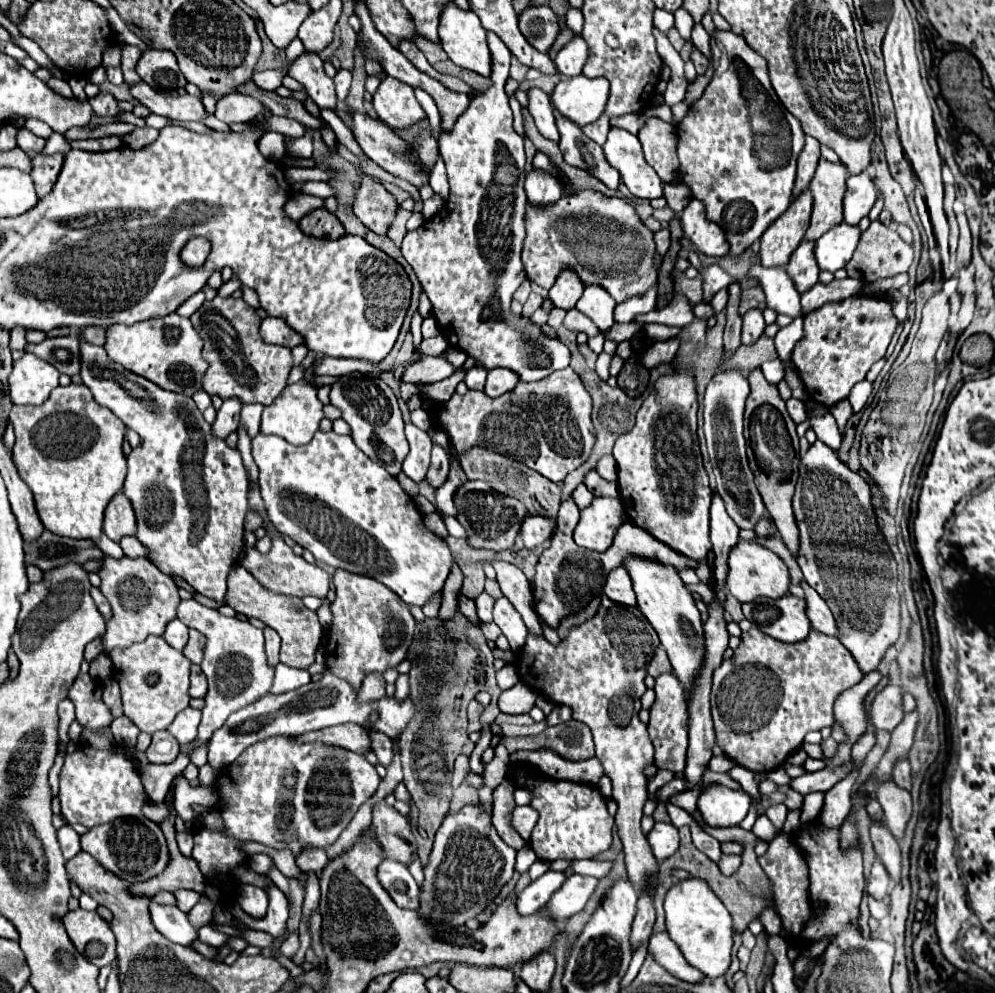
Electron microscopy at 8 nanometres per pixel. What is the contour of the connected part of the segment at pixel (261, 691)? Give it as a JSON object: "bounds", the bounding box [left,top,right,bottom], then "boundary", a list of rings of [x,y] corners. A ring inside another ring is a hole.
{"bounds":[177,599,275,743],"boundary":[[[195,599],[181,601],[177,607],[177,619],[181,619],[185,625],[191,629],[203,631],[207,637],[205,645],[205,657],[201,663],[203,673],[207,675],[207,695],[205,695],[205,707],[201,723],[199,723],[199,735],[197,743],[203,743],[211,737],[227,717],[251,703],[255,703],[259,697],[265,697],[273,685],[275,669],[267,665],[267,655],[265,655],[265,643],[263,643],[263,631],[253,627],[249,621],[241,619],[231,619],[219,615],[215,609],[207,609],[199,605]]]}

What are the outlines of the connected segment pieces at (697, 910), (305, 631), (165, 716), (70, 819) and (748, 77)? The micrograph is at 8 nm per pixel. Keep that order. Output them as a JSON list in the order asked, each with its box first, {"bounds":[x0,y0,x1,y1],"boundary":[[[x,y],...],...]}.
[{"bounds":[665,877,733,977],"boundary":[[[687,877],[673,883],[665,895],[665,913],[667,933],[677,943],[689,965],[707,977],[719,977],[729,969],[733,947],[731,917],[725,905],[719,901],[719,897],[715,897],[711,887],[701,877]]]},{"bounds":[225,565,323,669],"boundary":[[[233,565],[231,573],[227,577],[225,603],[229,607],[233,607],[237,613],[241,613],[245,617],[255,617],[279,633],[279,637],[281,637],[281,653],[279,653],[281,663],[285,663],[289,667],[297,667],[297,669],[307,669],[315,661],[315,651],[319,647],[323,627],[317,619],[317,613],[307,609],[299,597],[275,595],[275,593],[263,589],[251,577],[251,573],[247,573],[241,565]]]},{"bounds":[109,637,191,733],"boundary":[[[147,637],[125,649],[113,649],[109,653],[113,661],[113,677],[121,687],[123,713],[143,733],[155,733],[167,729],[167,725],[189,705],[189,667],[191,663],[179,651],[175,651],[163,637]]]},{"bounds":[59,747,149,827],"boundary":[[[79,747],[75,753],[65,755],[65,763],[59,775],[59,801],[61,801],[61,815],[69,825],[81,823],[85,827],[97,827],[103,823],[111,823],[117,817],[141,817],[141,809],[149,803],[149,795],[141,783],[139,771],[135,769],[133,761],[123,751],[99,751],[93,747]]]},{"bounds":[677,29,805,257],"boundary":[[[715,29],[711,35],[713,79],[677,125],[679,179],[705,205],[707,219],[729,235],[729,255],[739,257],[787,211],[793,199],[797,155],[805,133],[773,93],[767,63],[741,35]]]}]

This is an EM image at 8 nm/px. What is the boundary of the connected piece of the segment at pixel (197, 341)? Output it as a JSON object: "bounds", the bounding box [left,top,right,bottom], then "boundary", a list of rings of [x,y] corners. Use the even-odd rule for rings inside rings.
{"bounds":[103,313,207,395],"boundary":[[[169,313],[167,317],[157,317],[151,321],[139,321],[135,325],[111,325],[107,327],[107,343],[103,345],[111,361],[123,365],[125,369],[141,375],[163,389],[193,395],[201,387],[201,377],[207,363],[201,357],[203,341],[193,329],[191,321]]]}

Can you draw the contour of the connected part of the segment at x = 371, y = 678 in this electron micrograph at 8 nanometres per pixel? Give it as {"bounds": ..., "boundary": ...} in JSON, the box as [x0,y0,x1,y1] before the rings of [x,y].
{"bounds":[357,675,385,703],"boundary":[[[367,675],[359,693],[357,693],[357,701],[359,703],[371,703],[371,701],[379,701],[385,697],[385,681],[381,675]]]}

